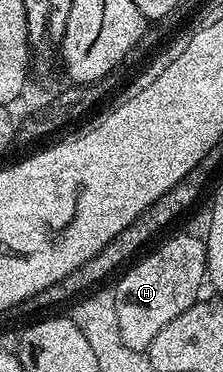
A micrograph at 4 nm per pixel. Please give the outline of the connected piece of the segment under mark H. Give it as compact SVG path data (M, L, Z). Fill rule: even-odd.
M177 233L169 237L154 253L142 261L134 260L129 270L112 286L118 315L119 335L123 344L140 351L148 350L151 339L183 311L196 305L202 296L201 284L207 281L205 243L193 233Z

